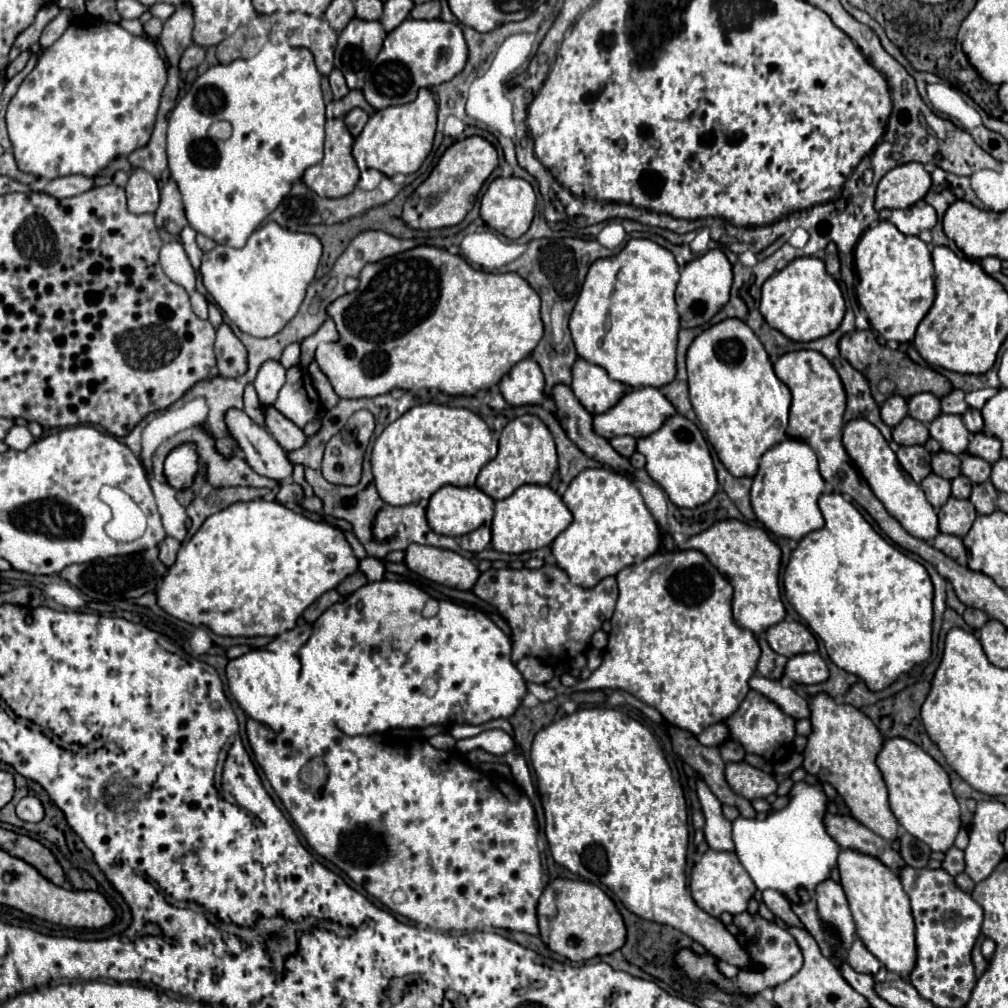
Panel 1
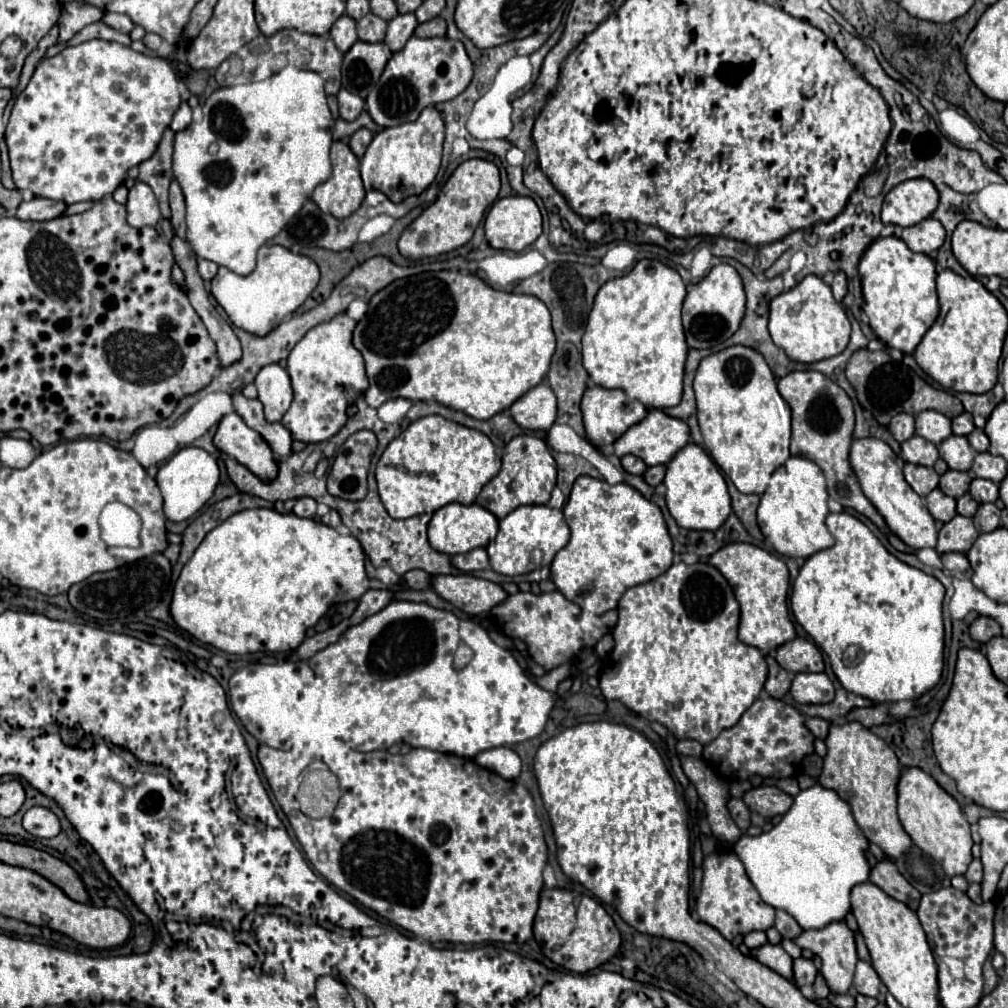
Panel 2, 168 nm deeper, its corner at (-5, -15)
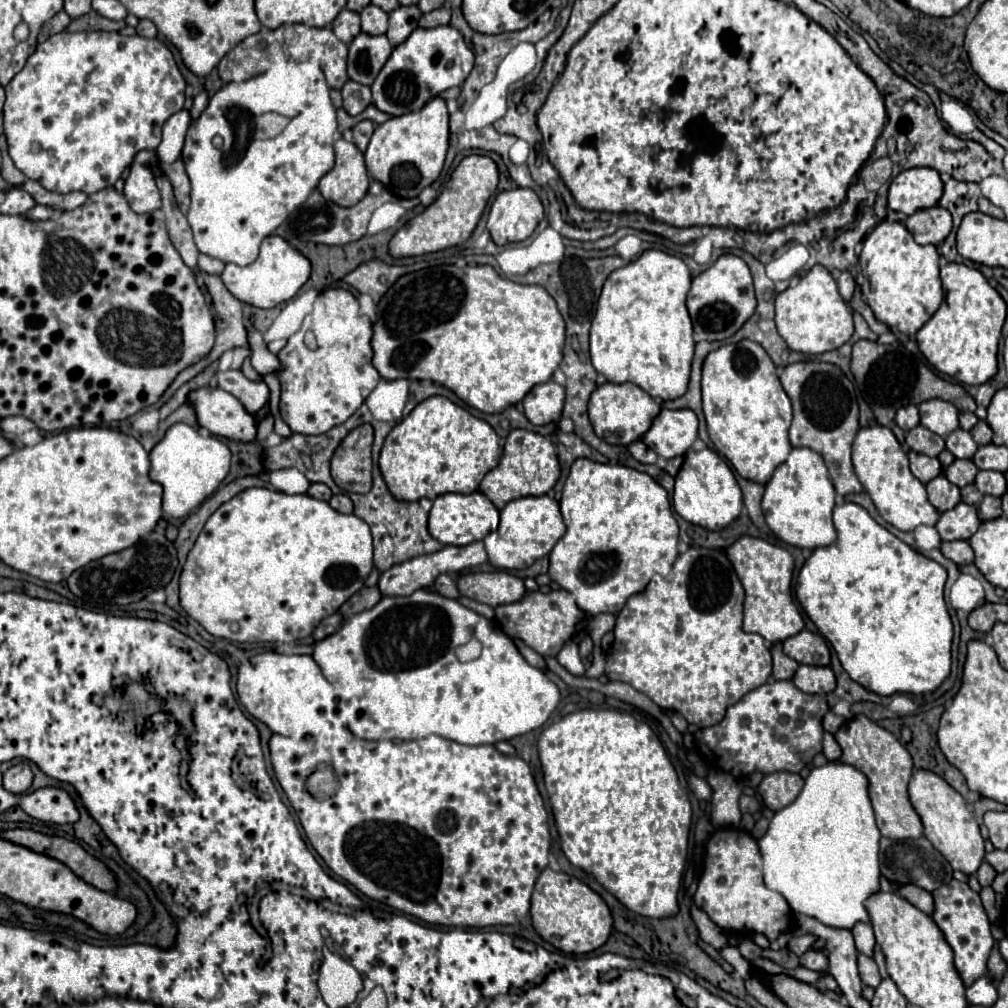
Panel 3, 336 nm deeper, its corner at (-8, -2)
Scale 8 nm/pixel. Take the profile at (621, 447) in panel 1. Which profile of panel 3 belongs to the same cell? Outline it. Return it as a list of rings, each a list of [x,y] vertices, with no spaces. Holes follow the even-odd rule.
[[[638,440],[638,442],[632,442],[630,446],[628,446],[628,450],[630,450],[630,454],[638,460],[638,462],[642,462],[642,464],[654,464],[656,462],[656,452],[654,450],[650,450],[642,440]]]

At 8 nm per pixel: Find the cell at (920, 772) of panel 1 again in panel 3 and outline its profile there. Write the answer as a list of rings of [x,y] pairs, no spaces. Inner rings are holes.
[[[916,770],[912,774],[908,792],[910,792],[912,806],[922,818],[924,836],[932,842],[932,846],[936,846],[940,854],[944,854],[944,858],[950,862],[954,870],[960,870],[966,876],[976,874],[986,852],[984,852],[984,840],[980,836],[978,822],[974,822],[974,814],[968,808],[966,800],[956,790],[952,790],[952,786],[948,786],[948,782],[944,782],[940,776],[928,774],[928,770]]]

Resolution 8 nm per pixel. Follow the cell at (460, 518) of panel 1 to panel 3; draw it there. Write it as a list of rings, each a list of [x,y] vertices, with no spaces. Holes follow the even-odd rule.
[[[482,492],[442,494],[434,500],[428,518],[428,532],[444,546],[466,546],[478,542],[496,528],[498,528],[498,510]]]

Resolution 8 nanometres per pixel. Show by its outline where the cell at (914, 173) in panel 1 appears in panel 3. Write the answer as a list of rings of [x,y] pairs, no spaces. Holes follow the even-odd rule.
[[[910,168],[910,170],[900,172],[892,180],[890,190],[888,190],[888,208],[904,212],[906,216],[910,216],[916,210],[936,206],[940,198],[942,198],[942,180],[940,180],[940,174],[934,168]]]

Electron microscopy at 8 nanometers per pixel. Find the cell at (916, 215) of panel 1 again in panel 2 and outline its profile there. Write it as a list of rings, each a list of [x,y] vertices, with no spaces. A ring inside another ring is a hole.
[[[927,217],[917,225],[905,227],[903,233],[901,233],[901,239],[907,243],[907,247],[911,251],[931,253],[931,251],[937,251],[943,245],[945,229],[941,227],[941,223],[937,223],[937,219]]]

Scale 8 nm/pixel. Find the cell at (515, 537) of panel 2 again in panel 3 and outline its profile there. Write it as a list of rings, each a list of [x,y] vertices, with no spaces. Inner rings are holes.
[[[526,496],[526,498],[518,498],[506,504],[504,510],[500,510],[500,526],[496,532],[490,532],[484,538],[484,546],[488,552],[488,562],[494,568],[502,568],[502,570],[520,570],[520,568],[528,568],[534,564],[534,560],[546,556],[554,544],[564,536],[566,526],[562,522],[562,514],[560,514],[560,506],[554,498],[550,496]]]

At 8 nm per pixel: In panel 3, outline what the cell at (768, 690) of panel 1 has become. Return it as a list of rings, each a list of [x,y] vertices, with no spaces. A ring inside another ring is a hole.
[[[828,712],[828,714],[824,716],[824,720],[822,720],[822,724],[824,724],[824,730],[826,730],[826,732],[830,732],[830,734],[838,732],[838,728],[840,728],[844,722],[846,722],[846,718],[842,718],[842,716],[836,716],[836,714],[832,714],[832,712]]]

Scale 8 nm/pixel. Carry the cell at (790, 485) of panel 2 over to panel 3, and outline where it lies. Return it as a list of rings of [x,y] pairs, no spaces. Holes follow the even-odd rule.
[[[792,448],[788,460],[774,470],[770,482],[766,484],[762,510],[766,516],[766,524],[780,541],[790,546],[814,550],[836,542],[836,530],[832,524],[834,498],[836,490],[832,486],[822,456],[810,448]]]

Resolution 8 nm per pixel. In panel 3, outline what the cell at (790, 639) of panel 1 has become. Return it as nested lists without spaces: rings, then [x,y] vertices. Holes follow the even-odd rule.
[[[802,630],[784,640],[784,652],[798,664],[830,666],[830,650],[822,636]]]

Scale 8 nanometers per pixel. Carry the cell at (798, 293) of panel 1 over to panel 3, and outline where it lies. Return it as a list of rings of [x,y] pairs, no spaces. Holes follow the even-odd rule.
[[[814,266],[800,276],[796,286],[776,296],[776,328],[790,350],[802,354],[822,354],[840,348],[854,334],[852,312],[840,298],[836,280],[824,266]]]

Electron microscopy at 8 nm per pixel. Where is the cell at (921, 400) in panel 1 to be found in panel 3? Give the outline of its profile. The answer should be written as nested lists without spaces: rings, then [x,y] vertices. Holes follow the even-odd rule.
[[[926,400],[918,406],[918,410],[920,424],[942,438],[958,428],[958,410],[946,400]]]

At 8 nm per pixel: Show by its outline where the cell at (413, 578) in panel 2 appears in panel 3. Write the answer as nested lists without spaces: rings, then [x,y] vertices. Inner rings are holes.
[[[440,574],[440,578],[436,578],[436,582],[434,582],[434,590],[446,598],[458,598],[460,596],[458,586],[456,586],[456,578],[452,578],[450,574]]]

